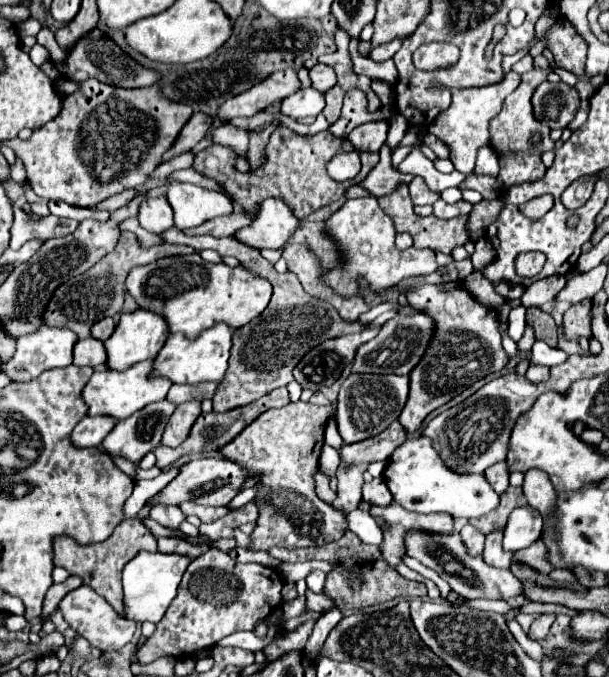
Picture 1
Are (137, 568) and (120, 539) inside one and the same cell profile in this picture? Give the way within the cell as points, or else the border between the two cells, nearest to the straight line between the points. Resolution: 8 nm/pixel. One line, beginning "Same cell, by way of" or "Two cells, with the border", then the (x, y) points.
Two cells, with the border (124, 614), (125, 603), (122, 571), (126, 563), (131, 561), (140, 551), (154, 552), (157, 550)

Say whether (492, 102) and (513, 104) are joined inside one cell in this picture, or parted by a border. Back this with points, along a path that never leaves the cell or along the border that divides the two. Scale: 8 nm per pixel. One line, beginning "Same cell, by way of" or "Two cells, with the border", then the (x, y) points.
Two cells, with the border (489, 146), (490, 122), (502, 110), (504, 99), (506, 99), (506, 97), (508, 97), (510, 93), (513, 93), (520, 86), (521, 75)

